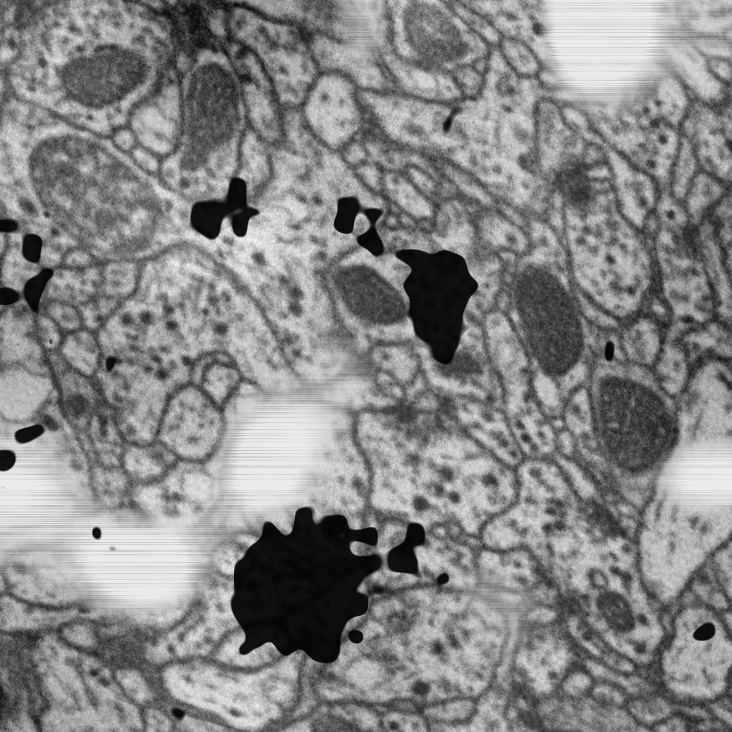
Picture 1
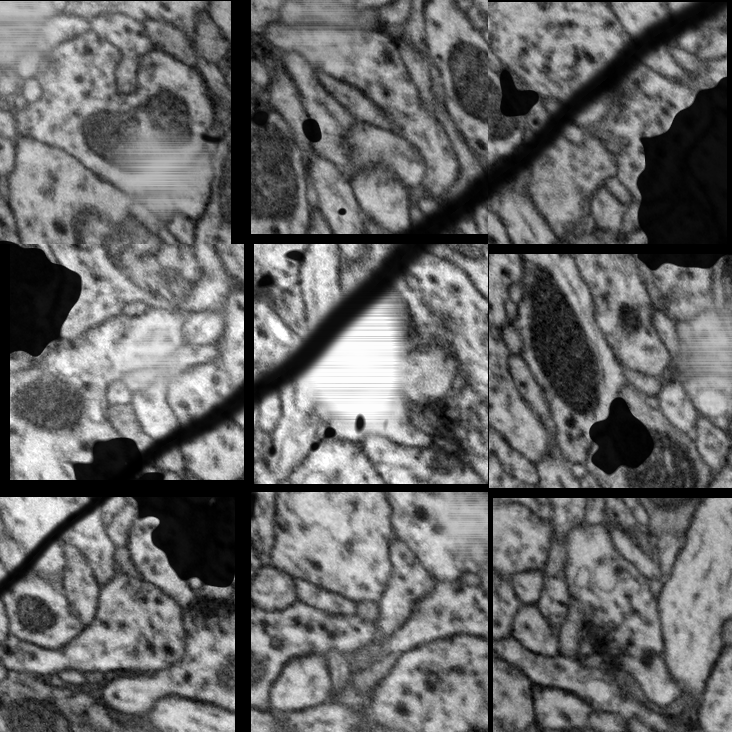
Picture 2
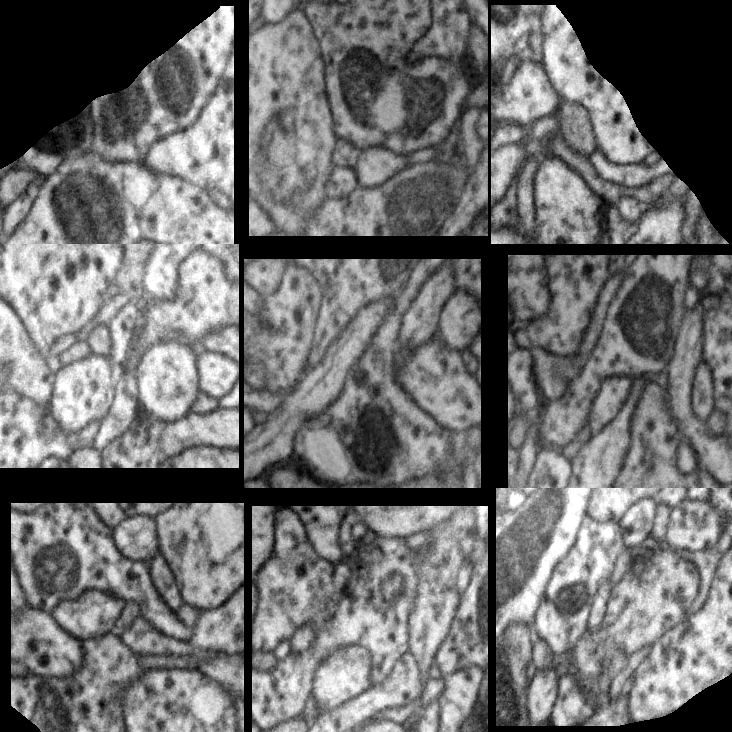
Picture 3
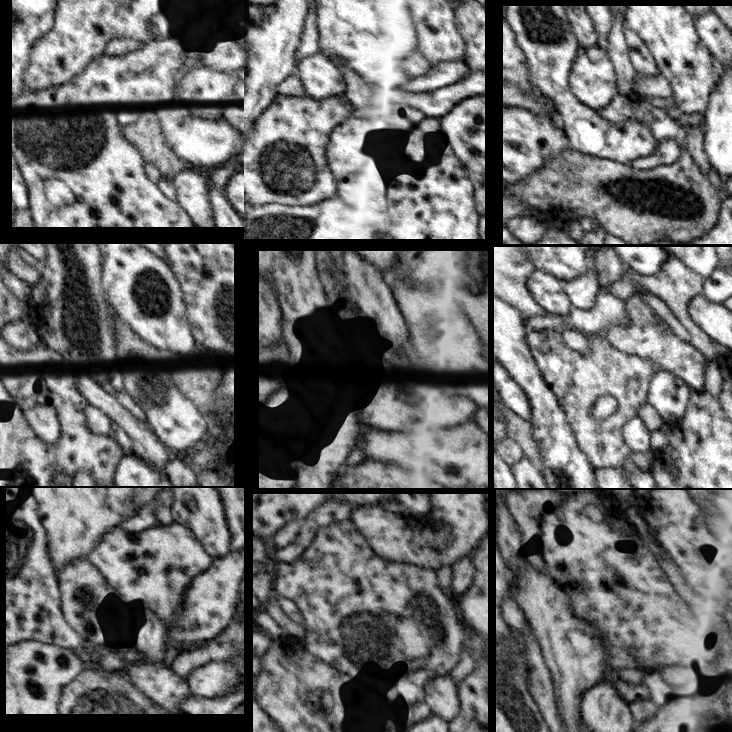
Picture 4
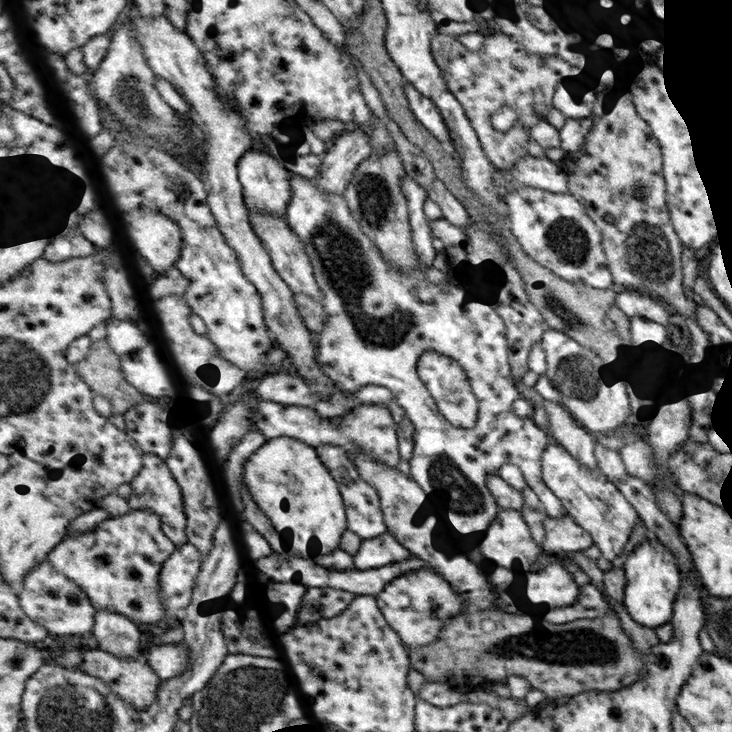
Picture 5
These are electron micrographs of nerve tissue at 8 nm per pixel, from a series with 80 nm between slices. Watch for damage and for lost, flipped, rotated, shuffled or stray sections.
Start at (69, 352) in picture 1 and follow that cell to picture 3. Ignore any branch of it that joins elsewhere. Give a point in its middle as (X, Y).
(161, 272)

